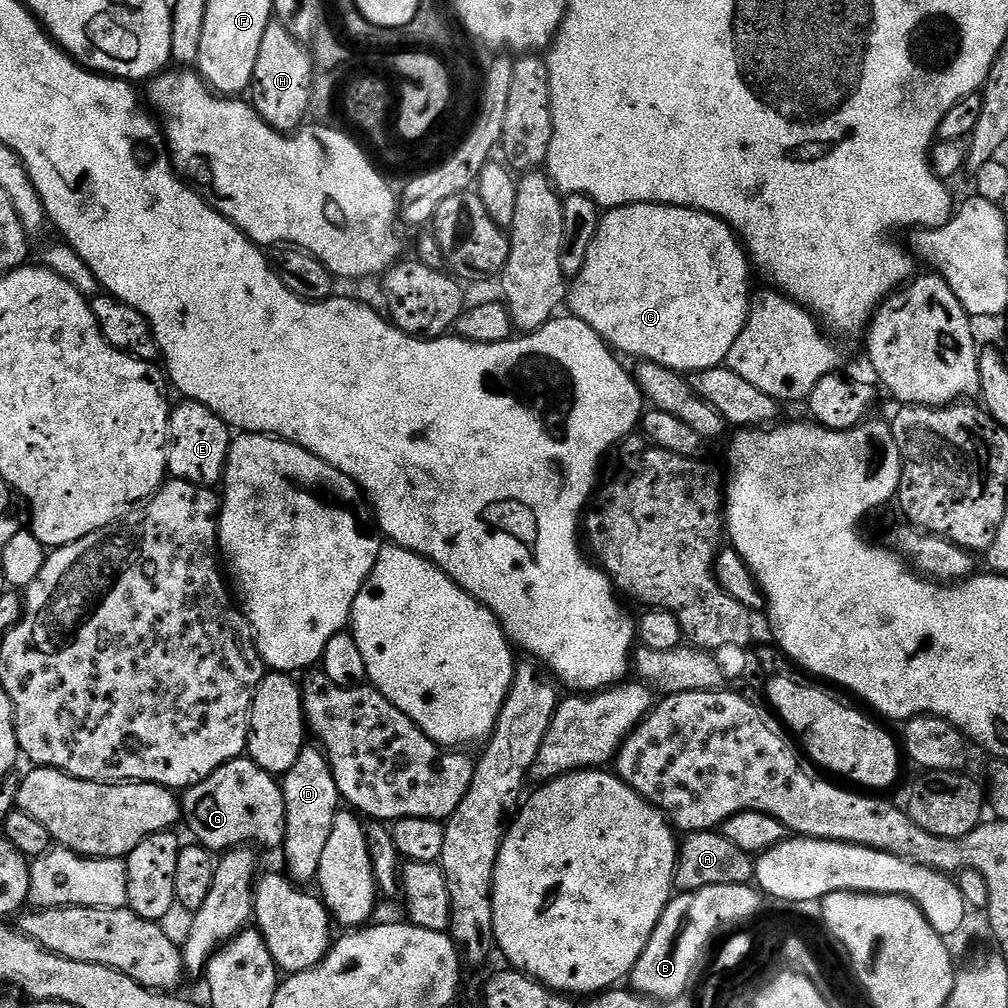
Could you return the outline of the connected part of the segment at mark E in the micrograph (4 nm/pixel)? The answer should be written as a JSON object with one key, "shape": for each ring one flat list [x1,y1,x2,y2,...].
{"shape":[[184,400,171,409,168,438,168,471,175,479,205,486,216,486,223,481,234,436,218,414,198,402]]}

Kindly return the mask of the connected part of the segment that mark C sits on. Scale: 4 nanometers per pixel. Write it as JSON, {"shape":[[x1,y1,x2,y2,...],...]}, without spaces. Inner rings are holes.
{"shape":[[627,204,621,208,605,211,601,215,598,234,594,234,590,250,586,250,586,266,570,284,570,304,572,300,570,312,582,322,586,322,586,326,590,326,590,330,598,333,604,343,617,353,625,352,628,356,637,356,635,358,637,361,661,364,681,374,695,374,702,370,721,367,731,346,742,333,749,316,750,297,753,295,751,271,753,272,750,267,750,257,740,237,733,232,729,224,725,224,717,216,712,216,709,212,697,212,695,208,679,208,673,204]]}

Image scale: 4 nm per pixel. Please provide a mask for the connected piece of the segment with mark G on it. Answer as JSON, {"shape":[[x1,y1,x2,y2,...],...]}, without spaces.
{"shape":[[241,758,226,762,214,774,182,792,182,820,193,832,195,843,213,854,223,854,254,842,279,849,284,841,285,816,274,814,272,804,273,775,253,760]]}

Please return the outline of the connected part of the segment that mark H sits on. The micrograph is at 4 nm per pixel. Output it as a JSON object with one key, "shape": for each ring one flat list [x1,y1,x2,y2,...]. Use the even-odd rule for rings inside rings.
{"shape":[[278,22,266,26,258,62,254,62,254,78,250,89,250,103,256,113,276,132,291,134,309,119,312,107,314,61,311,51,296,40]]}

